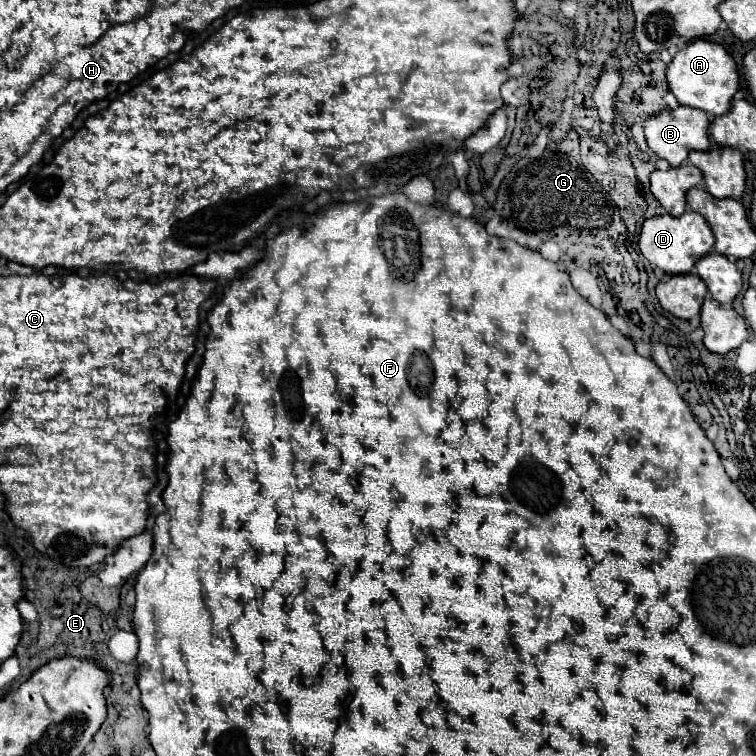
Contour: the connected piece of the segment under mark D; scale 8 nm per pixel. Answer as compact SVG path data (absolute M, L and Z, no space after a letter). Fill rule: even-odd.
M687 210L681 216L655 216L643 222L641 228L641 238L639 238L639 248L641 254L657 268L661 268L665 274L669 276L677 276L677 274L689 274L693 270L693 264L707 256L713 250L715 238L713 232L709 228L709 224L705 222L703 216L699 216L697 212Z

